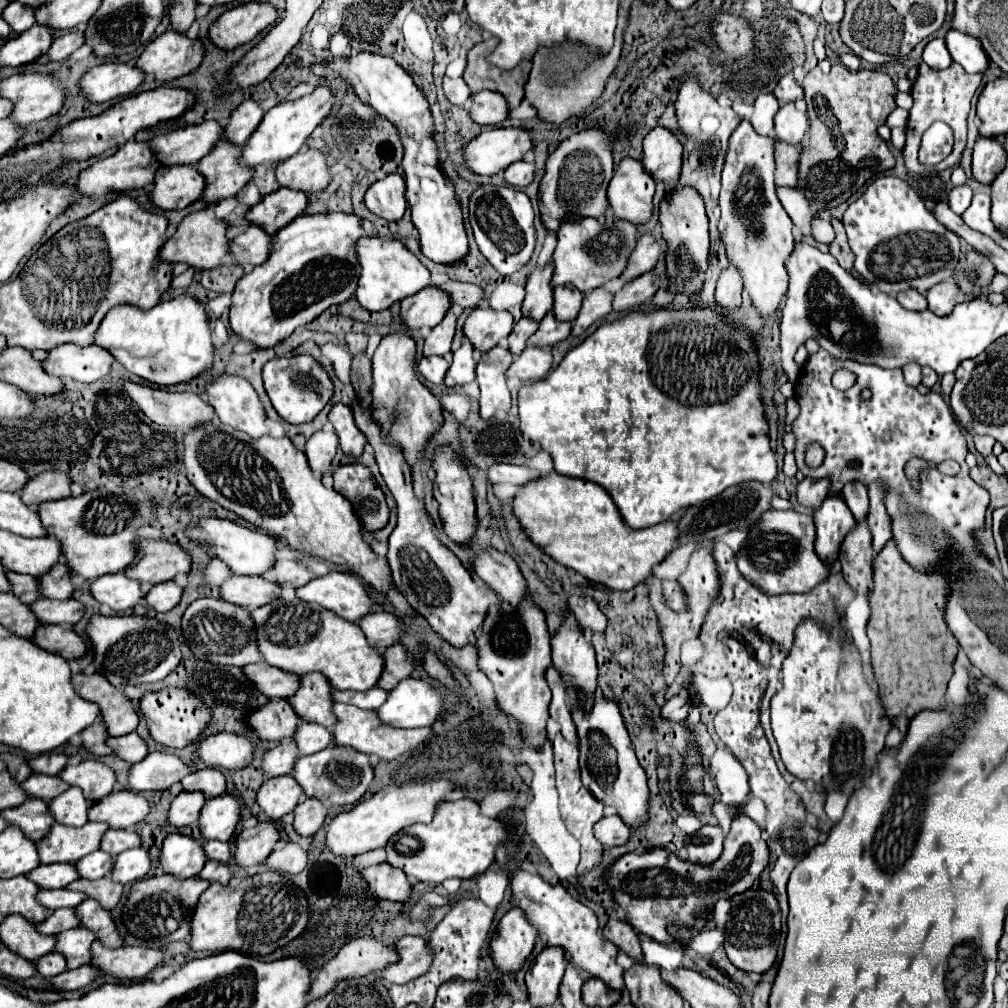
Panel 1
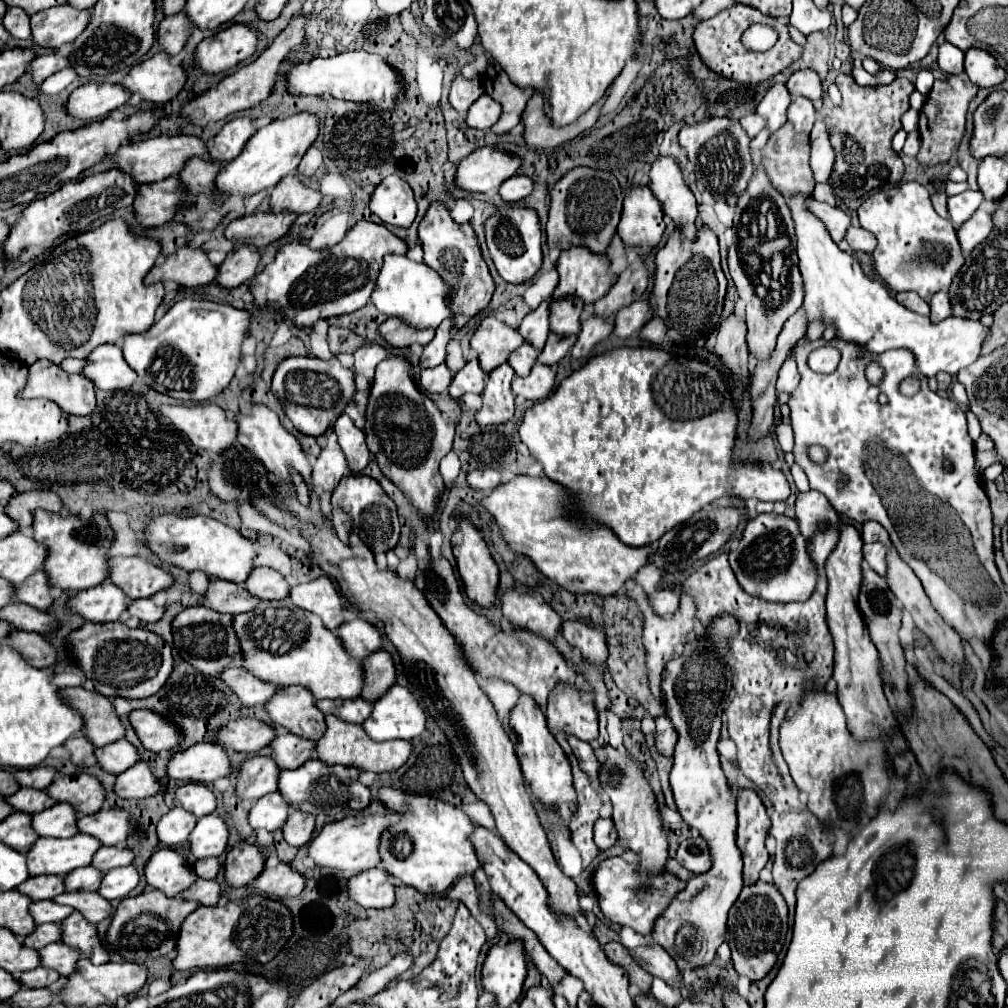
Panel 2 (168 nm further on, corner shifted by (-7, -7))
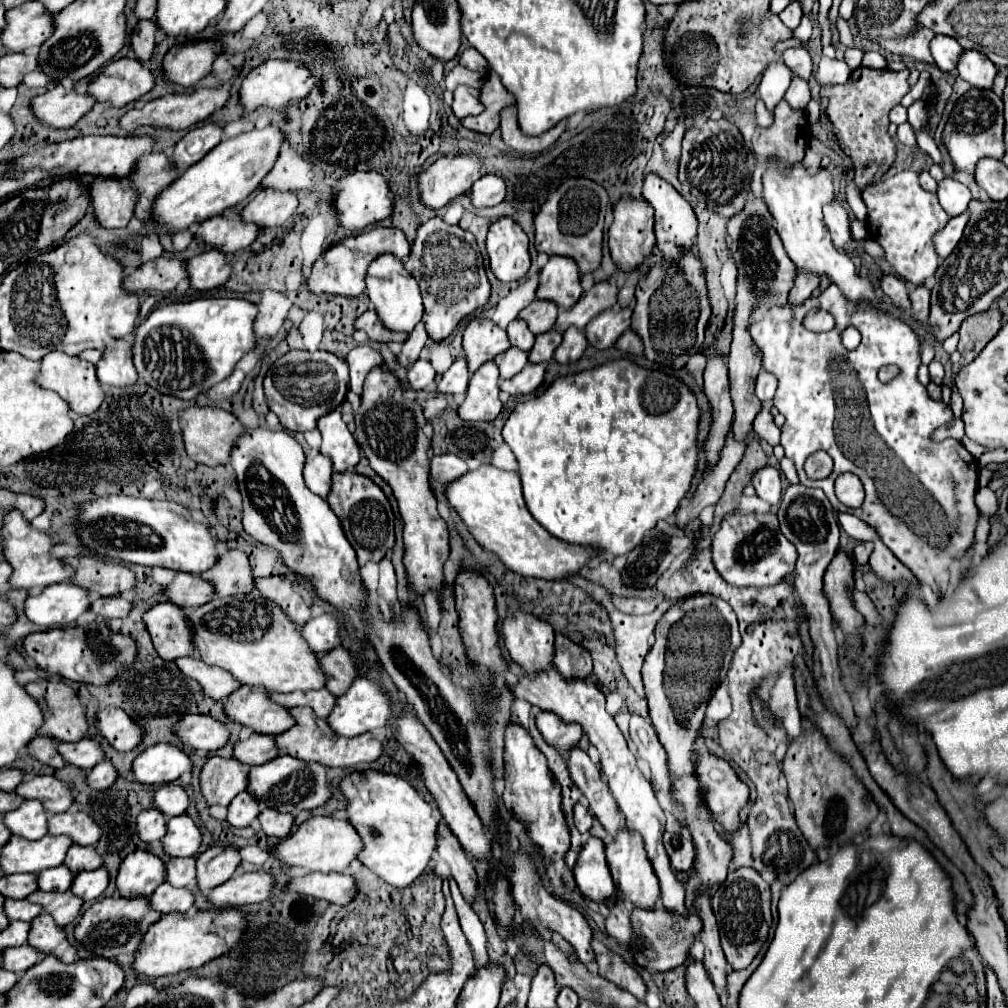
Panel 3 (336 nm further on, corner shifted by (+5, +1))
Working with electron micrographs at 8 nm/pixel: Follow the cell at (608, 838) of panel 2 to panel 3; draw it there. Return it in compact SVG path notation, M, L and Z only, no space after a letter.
M577 803L573 807L573 821L575 821L575 827L579 833L587 833L591 829L591 823L593 823L593 815L587 807L583 807L581 803Z

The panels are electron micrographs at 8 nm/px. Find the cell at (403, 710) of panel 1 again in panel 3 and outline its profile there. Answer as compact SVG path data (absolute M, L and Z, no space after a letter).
M357 677L349 691L337 697L327 723L337 735L355 737L385 727L389 715L389 697L381 687L367 677Z

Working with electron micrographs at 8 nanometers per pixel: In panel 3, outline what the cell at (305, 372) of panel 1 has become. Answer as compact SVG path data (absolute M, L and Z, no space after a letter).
M289 351L277 359L265 377L265 397L269 409L289 431L311 431L321 415L335 411L347 395L349 367L343 359L327 351Z

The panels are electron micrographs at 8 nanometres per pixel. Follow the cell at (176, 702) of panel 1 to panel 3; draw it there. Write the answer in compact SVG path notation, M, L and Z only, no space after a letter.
M107 707L99 711L95 725L99 735L117 751L131 751L141 741L141 729L137 729L137 723L133 723L133 719L129 719L121 709Z

